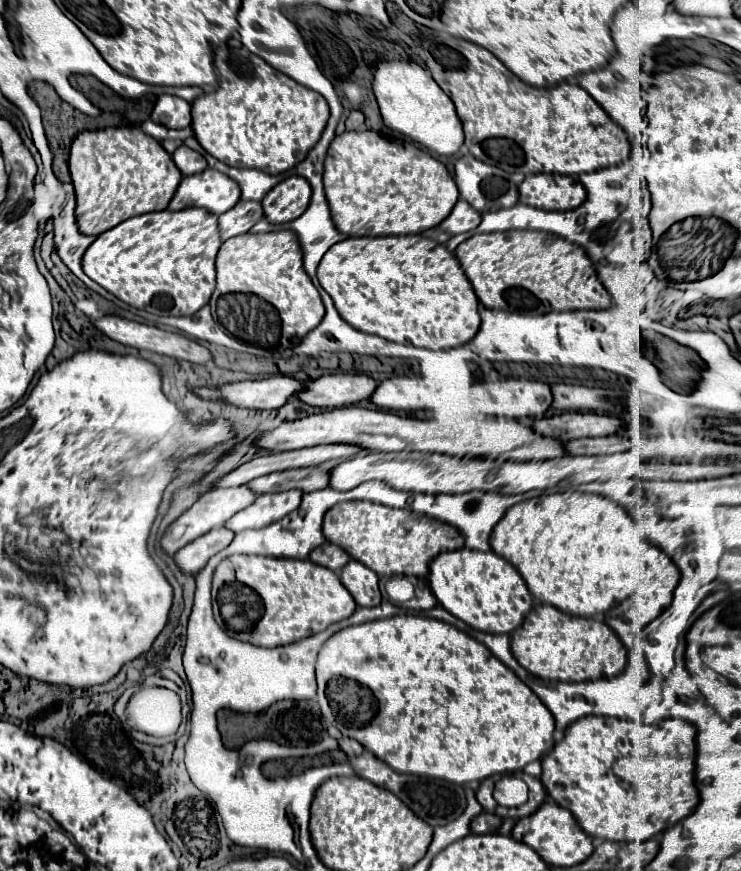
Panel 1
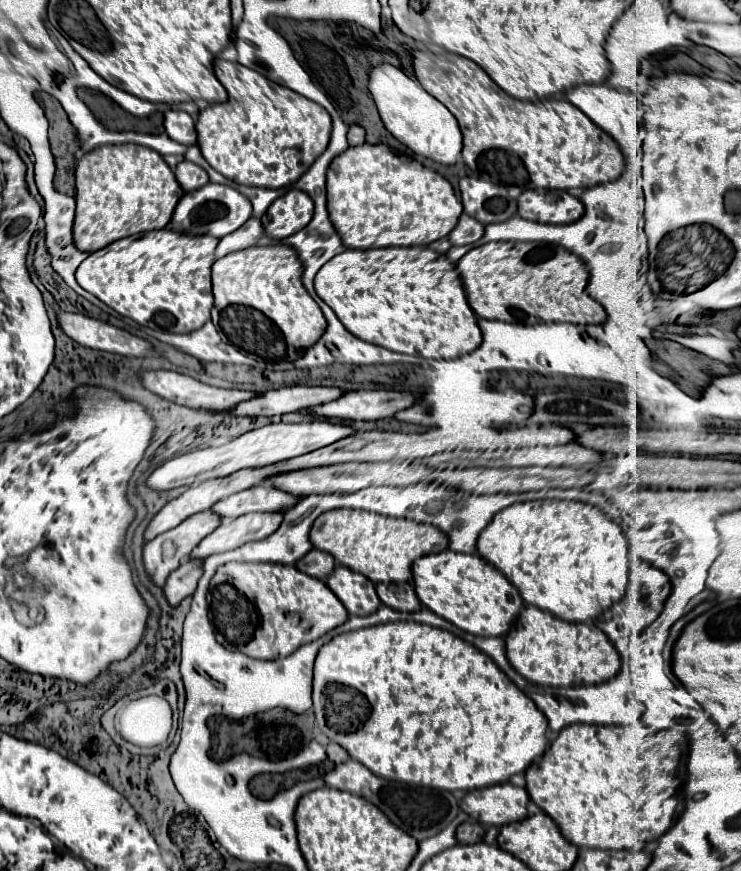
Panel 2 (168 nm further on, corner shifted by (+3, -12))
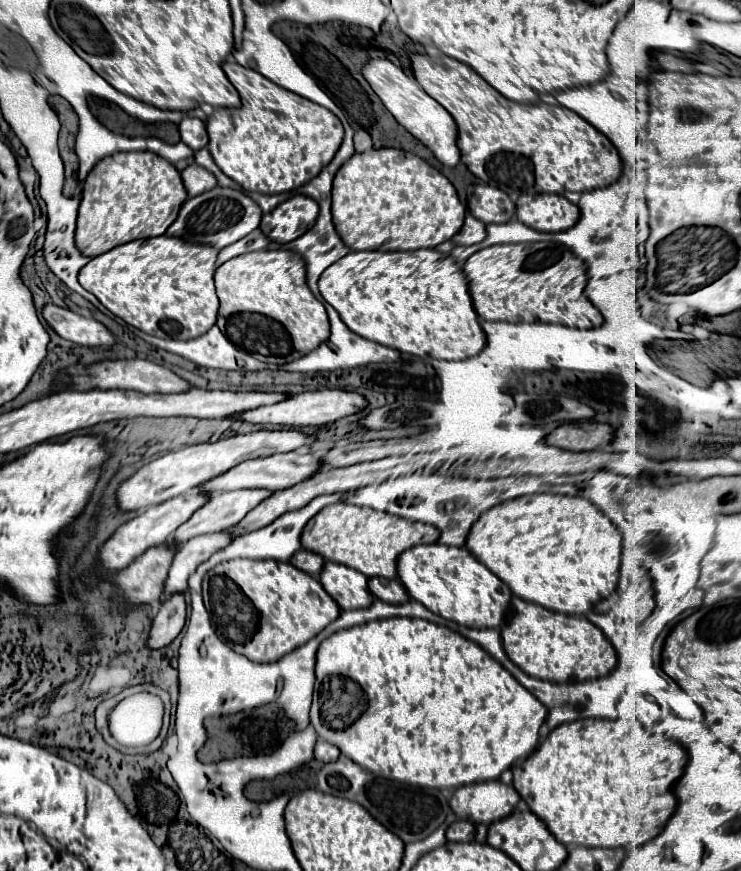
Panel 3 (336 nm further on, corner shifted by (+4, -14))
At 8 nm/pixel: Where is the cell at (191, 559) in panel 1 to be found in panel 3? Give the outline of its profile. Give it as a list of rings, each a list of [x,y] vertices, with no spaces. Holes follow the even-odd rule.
[[[173,595],[167,597],[159,605],[159,611],[151,623],[151,631],[147,637],[147,647],[149,649],[163,649],[173,643],[173,639],[181,633],[185,625],[185,599],[183,595]]]

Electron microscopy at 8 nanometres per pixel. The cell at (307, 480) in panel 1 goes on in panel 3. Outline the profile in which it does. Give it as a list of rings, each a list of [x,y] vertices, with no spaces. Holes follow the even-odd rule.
[[[241,489],[241,491],[215,493],[173,533],[169,545],[179,549],[185,541],[197,535],[207,535],[207,533],[217,533],[221,529],[227,529],[239,523],[243,515],[247,515],[269,495],[271,491],[267,489]]]

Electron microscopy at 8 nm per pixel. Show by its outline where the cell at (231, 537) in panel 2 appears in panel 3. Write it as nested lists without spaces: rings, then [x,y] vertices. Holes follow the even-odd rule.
[[[211,533],[211,535],[199,535],[195,539],[189,539],[173,557],[173,563],[169,567],[169,575],[165,579],[165,597],[171,597],[175,593],[187,591],[187,579],[197,569],[199,563],[207,561],[215,551],[227,547],[231,543],[231,535],[223,533]]]

